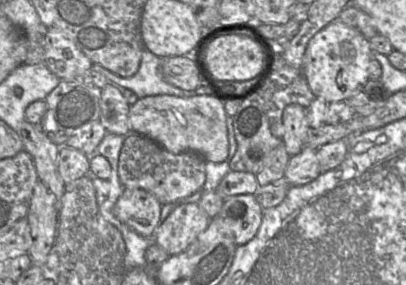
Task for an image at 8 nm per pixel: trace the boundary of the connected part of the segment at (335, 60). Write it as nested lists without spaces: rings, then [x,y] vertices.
[[[339,21],[329,23],[309,41],[302,66],[303,75],[314,95],[327,103],[343,102],[369,80],[369,63],[374,51],[359,30]]]

